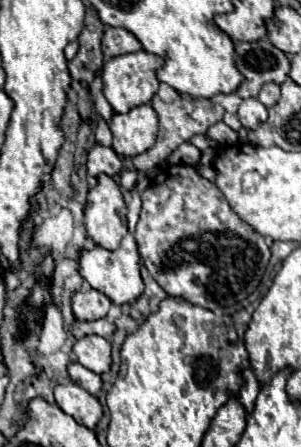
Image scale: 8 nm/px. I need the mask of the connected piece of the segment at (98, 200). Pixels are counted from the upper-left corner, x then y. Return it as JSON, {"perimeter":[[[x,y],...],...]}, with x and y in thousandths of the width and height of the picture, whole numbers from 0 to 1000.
{"perimeter":[[[332,389],[319,398],[319,416],[292,425],[286,438],[286,470],[279,470],[279,506],[292,528],[312,537],[312,546],[359,555],[359,559],[385,559],[399,550],[399,537],[412,532],[412,523],[425,523],[425,497],[419,497],[419,456],[405,447],[405,430],[399,416],[359,394],[359,389]]]}

